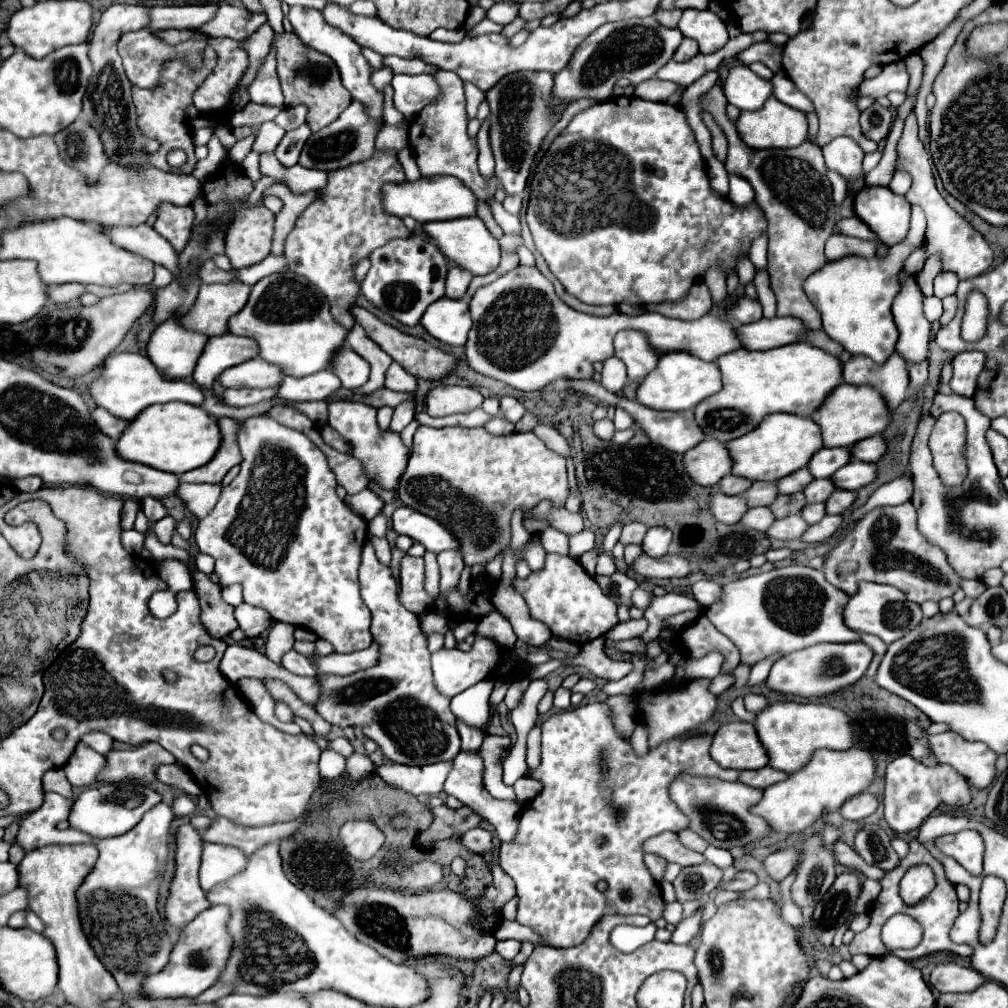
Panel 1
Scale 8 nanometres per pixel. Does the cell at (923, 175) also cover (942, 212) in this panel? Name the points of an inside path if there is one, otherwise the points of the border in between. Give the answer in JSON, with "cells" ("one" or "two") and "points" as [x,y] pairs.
{"cells":"one","points":[[921,196]]}

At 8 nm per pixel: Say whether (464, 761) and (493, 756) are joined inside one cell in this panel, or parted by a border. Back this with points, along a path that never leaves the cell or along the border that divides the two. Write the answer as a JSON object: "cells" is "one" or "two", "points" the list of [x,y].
{"cells":"two","points":[[479,750],[479,754],[484,760],[483,780],[486,791],[489,791],[491,796],[499,800],[511,801],[516,799]]}

